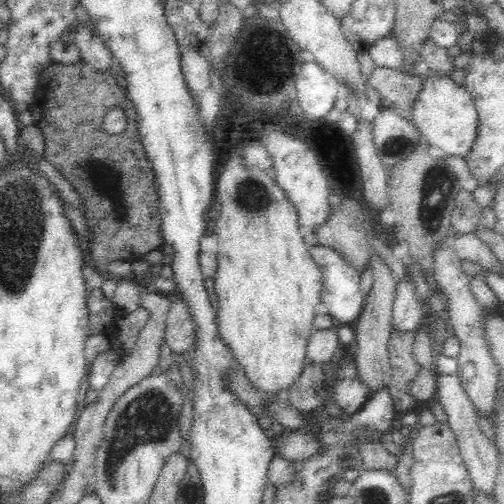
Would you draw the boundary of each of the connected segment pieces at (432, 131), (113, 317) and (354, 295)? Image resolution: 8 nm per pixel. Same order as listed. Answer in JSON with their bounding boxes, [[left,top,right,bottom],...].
[[410,60,479,160],[87,288,126,338],[308,246,366,322]]

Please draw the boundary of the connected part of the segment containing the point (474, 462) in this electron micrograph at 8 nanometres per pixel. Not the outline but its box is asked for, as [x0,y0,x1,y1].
[435,373,498,499]

